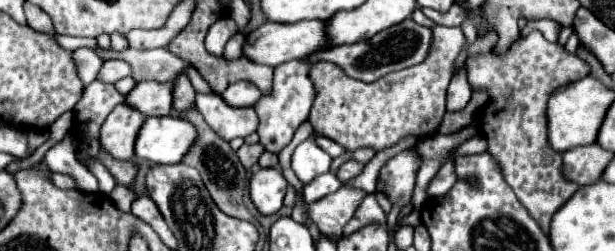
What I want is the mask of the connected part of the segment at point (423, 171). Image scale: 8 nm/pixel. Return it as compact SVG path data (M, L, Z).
M464 129L462 133L456 135L434 135L434 139L426 139L426 143L418 143L418 151L422 155L422 165L416 175L416 187L414 187L413 196L416 196L416 202L411 202L415 209L422 209L423 204L428 198L426 187L430 179L438 173L442 163L446 163L452 155L452 151L466 139L474 135L472 129Z

